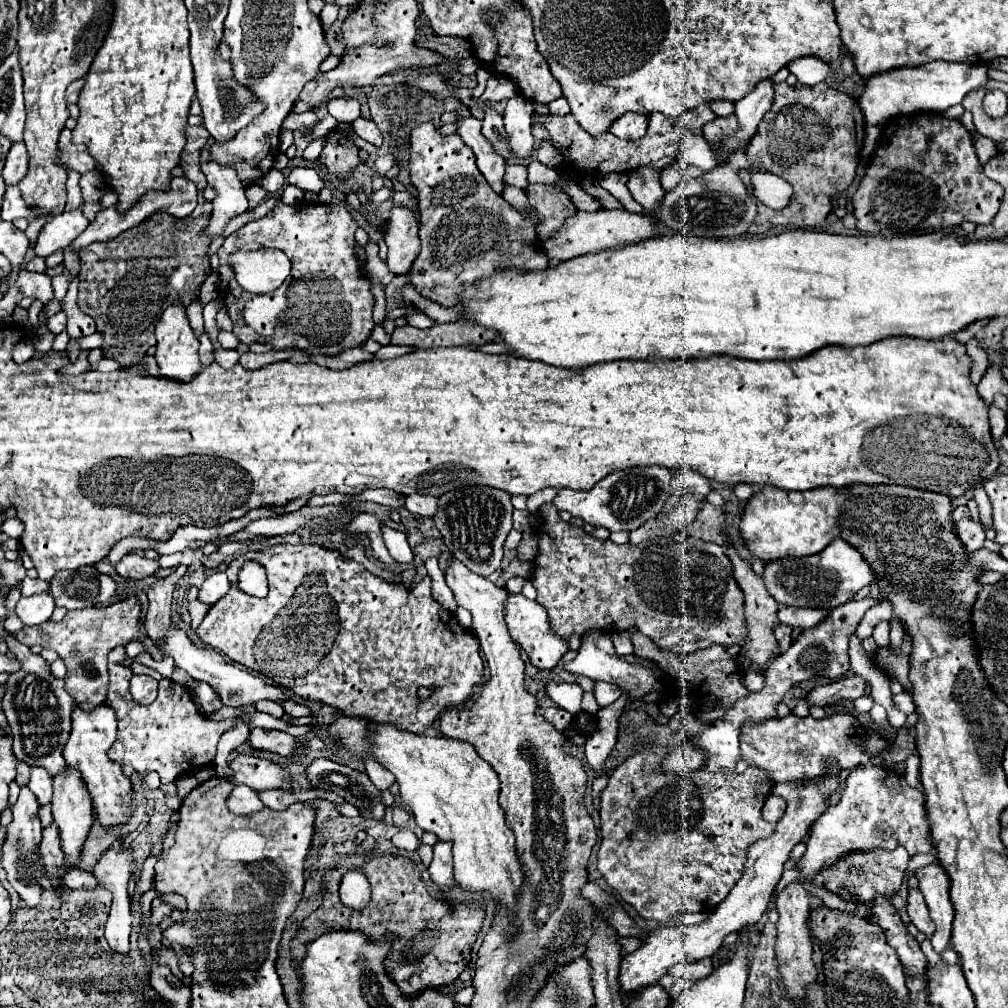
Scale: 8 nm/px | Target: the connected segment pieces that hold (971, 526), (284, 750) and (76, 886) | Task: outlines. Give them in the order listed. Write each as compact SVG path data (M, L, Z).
M967 516L967 518L957 520L957 536L967 542L967 550L969 552L975 552L975 550L983 548L985 528L983 528L983 524L977 518Z
M253 728L249 734L249 744L259 750L271 750L281 756L289 756L299 750L299 742L281 732L281 730L263 730L263 728Z
M67 868L65 874L61 876L61 888L71 888L71 890L93 890L97 888L97 878L81 868Z

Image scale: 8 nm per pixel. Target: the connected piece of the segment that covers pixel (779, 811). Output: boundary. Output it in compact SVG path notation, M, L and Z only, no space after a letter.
M769 796L765 800L765 806L763 806L763 820L771 822L771 824L777 824L781 820L781 816L785 814L785 800L781 800L779 796Z

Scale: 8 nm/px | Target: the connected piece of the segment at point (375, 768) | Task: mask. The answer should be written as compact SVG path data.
M371 758L365 760L365 770L367 770L371 782L377 786L377 790L387 790L395 782L393 774L389 774L389 770L385 770L381 764L371 762Z

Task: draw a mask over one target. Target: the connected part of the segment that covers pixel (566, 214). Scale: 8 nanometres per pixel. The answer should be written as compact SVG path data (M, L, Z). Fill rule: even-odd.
M529 184L525 192L531 208L535 208L541 218L537 228L541 242L553 238L561 230L563 222L577 214L569 194L559 184Z

